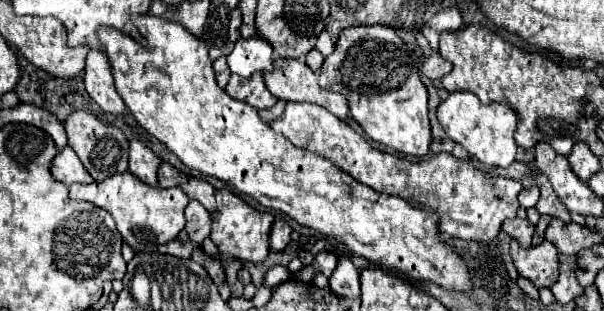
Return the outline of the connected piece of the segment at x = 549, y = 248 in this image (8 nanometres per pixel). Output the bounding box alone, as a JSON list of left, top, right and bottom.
[511,240,559,288]

